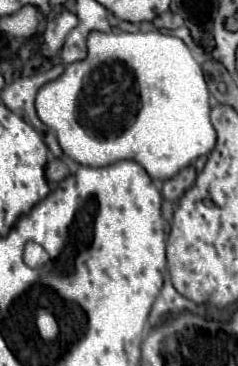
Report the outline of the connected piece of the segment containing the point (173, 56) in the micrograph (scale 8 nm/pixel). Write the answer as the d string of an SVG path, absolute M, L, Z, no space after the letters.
M93 31L87 37L89 43L89 55L83 61L75 61L71 65L67 65L67 69L63 71L61 77L57 77L55 81L49 81L47 85L43 85L43 89L39 89L37 99L35 99L35 109L39 119L57 135L59 145L63 149L63 153L67 157L71 157L73 161L81 163L81 165L89 165L89 167L99 167L99 165L113 165L115 161L123 161L123 159L131 159L131 161L139 161L139 165L143 165L143 169L147 169L147 173L151 173L151 179L171 179L173 175L177 175L183 167L191 165L197 157L201 155L209 155L215 147L217 141L217 133L211 125L209 119L209 89L203 77L203 69L201 65L195 61L191 49L173 35L165 35L161 31L139 31L139 33L101 33L101 31Z

